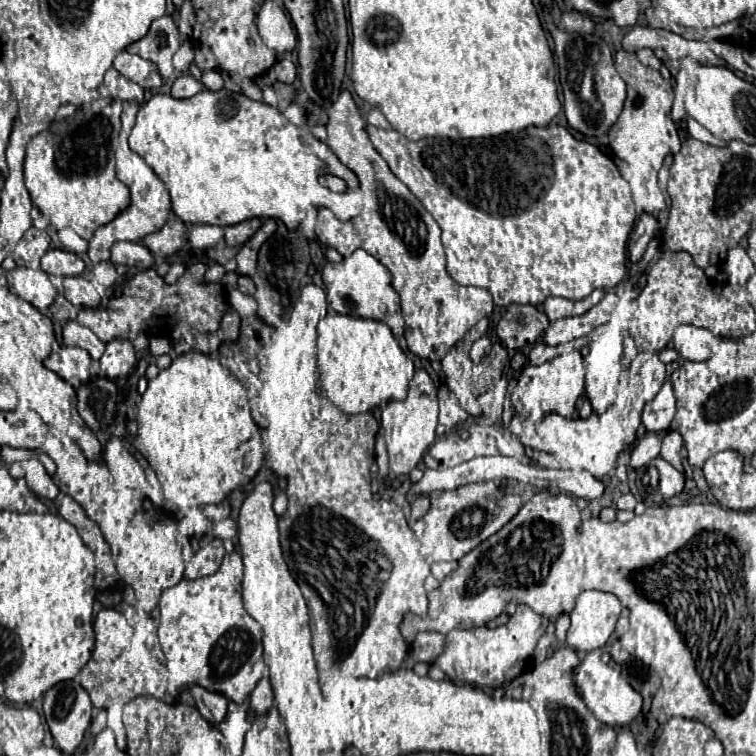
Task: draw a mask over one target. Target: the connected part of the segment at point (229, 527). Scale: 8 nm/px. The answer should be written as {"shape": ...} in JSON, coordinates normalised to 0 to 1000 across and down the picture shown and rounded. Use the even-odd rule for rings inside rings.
{"shape":[[[292,687],[282,692],[282,708],[290,710],[292,716],[298,713],[311,713],[313,710],[313,700],[311,700],[311,689],[308,687]]]}

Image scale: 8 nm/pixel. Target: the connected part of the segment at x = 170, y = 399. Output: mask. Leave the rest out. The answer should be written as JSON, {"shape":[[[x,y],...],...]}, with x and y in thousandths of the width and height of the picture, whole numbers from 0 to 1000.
{"shape":[[[250,464],[226,478],[226,485],[213,488],[205,501],[197,504],[194,517],[179,536],[181,586],[208,628],[216,628],[224,639],[247,652],[255,668],[292,665],[308,647],[325,642],[337,632],[351,610],[351,589],[345,570],[332,554],[324,515],[311,499],[284,475],[269,467]]]}

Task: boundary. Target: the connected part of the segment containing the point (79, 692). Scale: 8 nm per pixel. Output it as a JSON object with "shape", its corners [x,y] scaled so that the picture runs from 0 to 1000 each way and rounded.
{"shape":[[[86,901],[62,914],[57,943],[73,985],[94,999],[107,985],[120,959],[123,933],[115,914],[102,901]]]}

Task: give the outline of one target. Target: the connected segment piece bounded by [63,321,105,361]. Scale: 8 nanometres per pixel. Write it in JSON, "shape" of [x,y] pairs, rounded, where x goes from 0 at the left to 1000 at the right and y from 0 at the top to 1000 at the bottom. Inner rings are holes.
{"shape":[[[91,425],[83,435],[83,451],[86,456],[99,456],[107,459],[112,464],[118,464],[118,470],[123,472],[123,478],[131,478],[131,472],[139,464],[139,454],[131,451],[123,438],[118,438],[115,433],[104,430],[102,425]]]}

